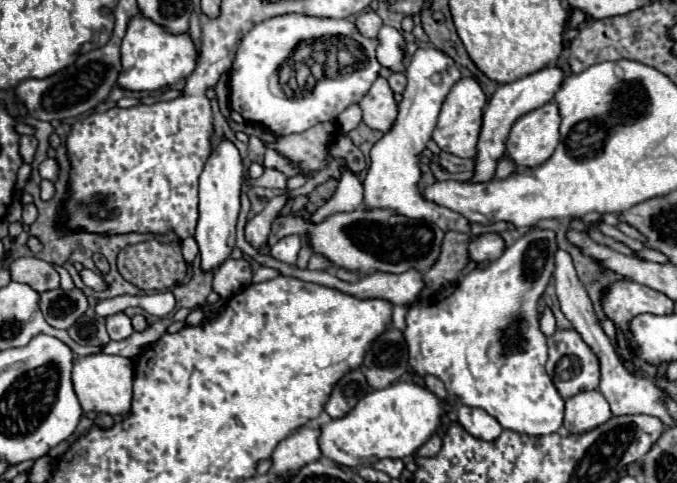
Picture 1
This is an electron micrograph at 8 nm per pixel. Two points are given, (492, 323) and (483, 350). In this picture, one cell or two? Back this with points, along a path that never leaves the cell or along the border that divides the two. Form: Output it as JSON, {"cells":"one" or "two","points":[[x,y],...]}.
{"cells":"one","points":[[485,337]]}

